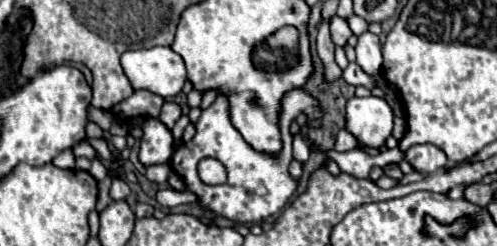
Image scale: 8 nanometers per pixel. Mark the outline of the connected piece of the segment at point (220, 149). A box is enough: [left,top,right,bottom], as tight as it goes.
[171,97,297,223]

